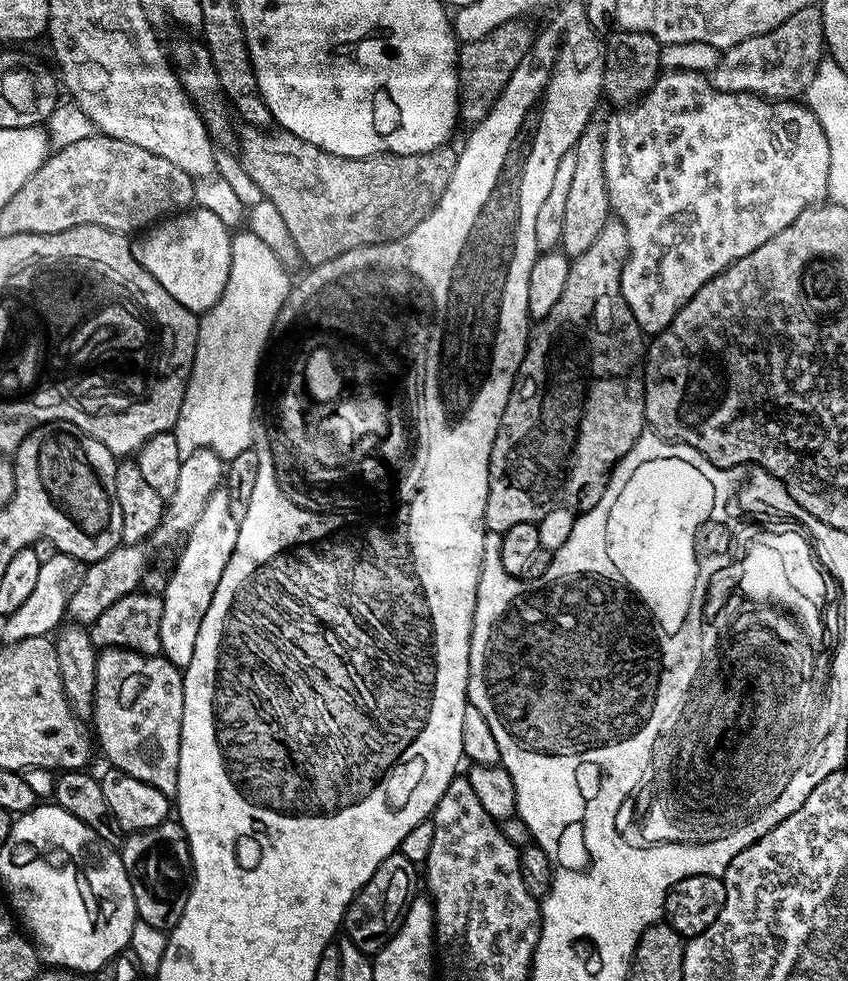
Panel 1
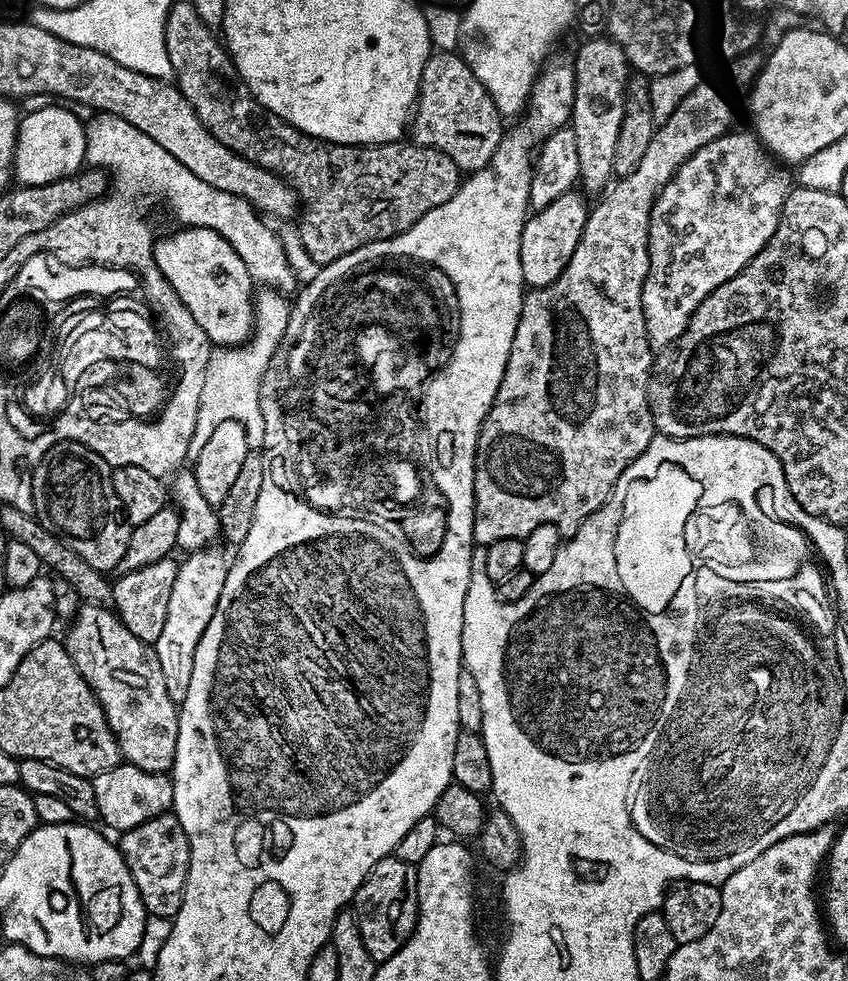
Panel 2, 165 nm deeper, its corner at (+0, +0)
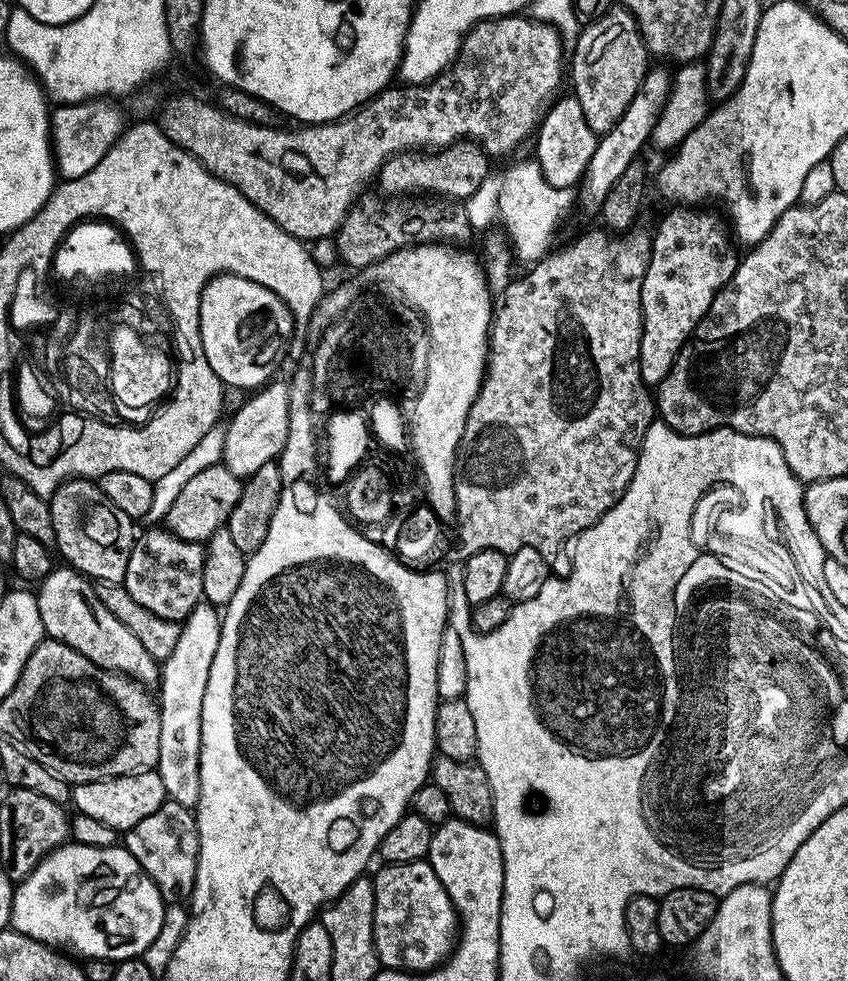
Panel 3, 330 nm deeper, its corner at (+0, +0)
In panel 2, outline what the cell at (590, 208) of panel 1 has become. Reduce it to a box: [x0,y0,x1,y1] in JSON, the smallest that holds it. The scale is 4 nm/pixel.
[570,35,630,194]

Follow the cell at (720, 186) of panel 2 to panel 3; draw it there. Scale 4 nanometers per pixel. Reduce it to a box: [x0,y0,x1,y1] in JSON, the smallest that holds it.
[640,206,738,386]

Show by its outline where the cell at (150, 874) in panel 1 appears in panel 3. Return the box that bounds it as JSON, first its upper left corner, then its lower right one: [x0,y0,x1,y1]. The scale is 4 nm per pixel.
[124,799,200,905]

